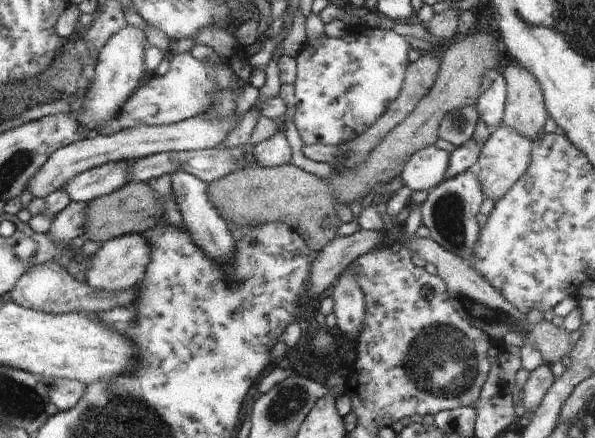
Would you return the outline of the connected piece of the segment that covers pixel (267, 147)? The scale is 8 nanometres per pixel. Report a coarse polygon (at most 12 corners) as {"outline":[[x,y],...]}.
{"outline":[[283,128],[252,151],[258,165],[290,164],[292,149]]}

